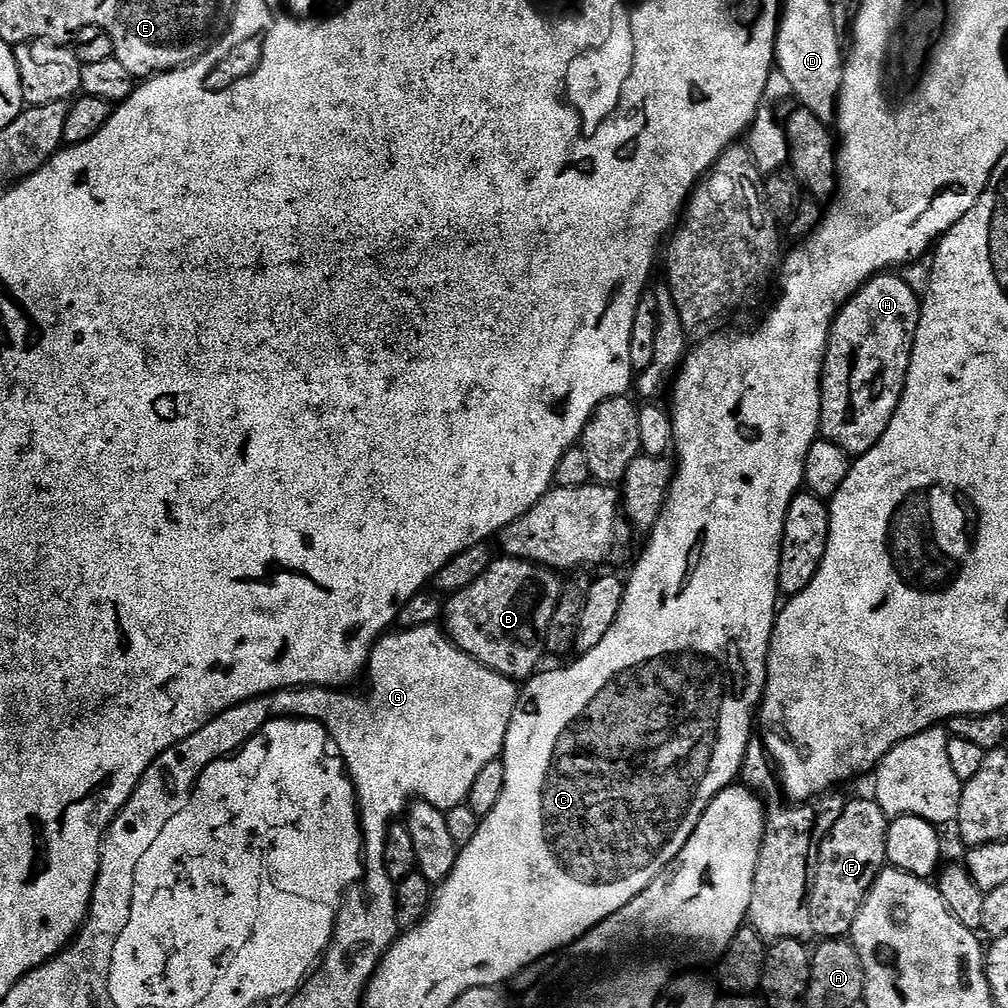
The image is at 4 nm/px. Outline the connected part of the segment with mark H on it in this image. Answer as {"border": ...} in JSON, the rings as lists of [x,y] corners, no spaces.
{"border":[[[881,274],[872,277],[868,283],[861,286],[844,303],[843,308],[836,313],[836,320],[832,323],[832,329],[830,330],[828,349],[824,355],[824,373],[820,379],[820,436],[825,440],[833,440],[838,446],[842,446],[842,450],[846,450],[848,455],[853,458],[866,454],[876,445],[878,438],[882,438],[882,434],[886,434],[886,426],[890,426],[890,418],[894,418],[894,414],[898,410],[898,402],[902,398],[906,386],[906,374],[910,370],[910,358],[914,350],[914,338],[918,330],[921,307],[921,297],[914,290],[910,290],[910,286],[906,286],[903,275]]]}

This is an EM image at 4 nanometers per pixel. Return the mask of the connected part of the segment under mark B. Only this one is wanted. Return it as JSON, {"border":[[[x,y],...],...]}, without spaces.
{"border":[[[501,555],[493,559],[478,582],[470,582],[466,590],[458,590],[447,597],[442,608],[442,628],[448,639],[473,660],[501,672],[513,682],[524,682],[541,667],[540,659],[546,656],[544,639],[562,592],[562,576],[557,569]]]}

